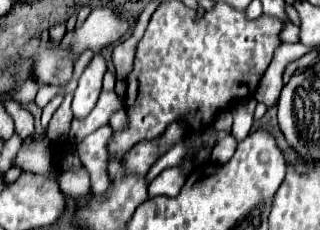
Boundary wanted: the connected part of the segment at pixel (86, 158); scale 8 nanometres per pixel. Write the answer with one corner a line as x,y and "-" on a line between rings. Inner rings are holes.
100,127
78,143
82,165
86,167
92,179
92,193
106,193
112,187
112,181
108,175
108,163
110,163
108,141
112,139
112,133
114,133
112,127

